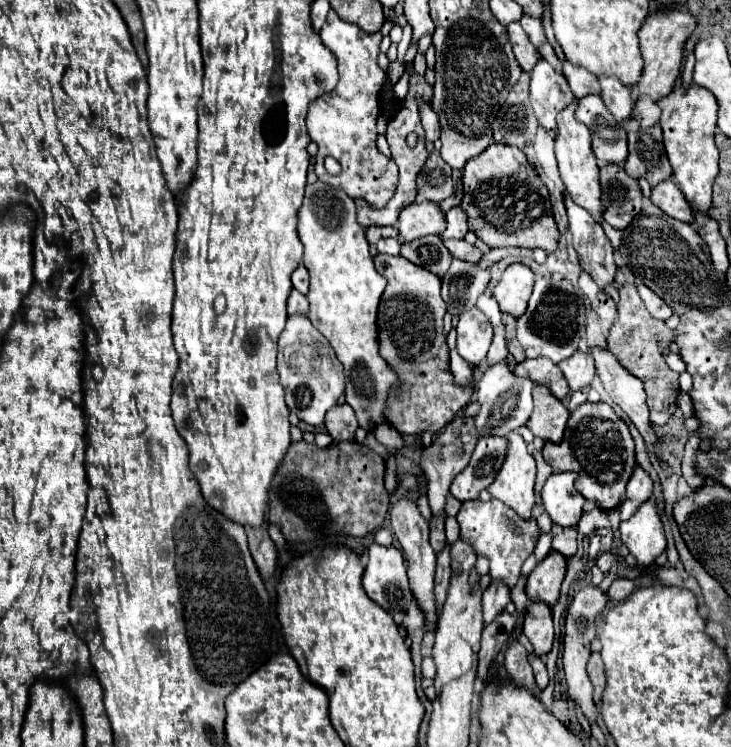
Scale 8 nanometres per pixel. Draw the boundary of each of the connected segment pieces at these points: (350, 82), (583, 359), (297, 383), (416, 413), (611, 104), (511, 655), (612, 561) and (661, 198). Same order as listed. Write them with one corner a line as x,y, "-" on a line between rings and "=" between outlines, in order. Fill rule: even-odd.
336,11
328,13
326,23
320,29
322,43
336,55
338,59
338,85
334,91
318,97
310,103
308,111
308,133
312,141
318,145
316,157
316,175
320,181
340,187
352,199
362,197
370,207
384,209
392,199
398,185
398,167
392,159
384,157
376,149
376,117
380,113
378,93
384,85
386,73
378,67
376,57
380,53
382,33
364,33
358,25
342,21
-
324,157
334,157
342,171
338,175
330,175
324,169
=
576,351
572,357
558,363
558,367
562,369
564,377
568,379
568,385
572,391
578,391
578,389
590,385
596,375
592,355
584,353
584,351
=
300,313
288,315
286,327
280,333
278,375
280,385
284,387
284,399
288,409
296,413
300,421
314,427
324,423
326,411
334,407
338,403
338,397
344,393
344,369
336,359
334,349
322,337
322,333
310,323
310,319
=
378,253
374,257
374,265
378,273
388,279
388,285
378,309
380,355
386,361
390,361
390,367
394,367
394,371
398,371
398,377
400,377
400,389
396,395
388,399
388,405
386,405
386,421
392,427
396,427
402,435
422,435
424,431
440,433
444,425
450,423
456,417
456,413
470,403
470,397
474,393
474,383
458,385
450,371
450,349
448,349
444,325
442,325
446,303
440,297
440,279
428,269
410,263
402,255
392,257
392,255
=
600,77
602,85
602,99
610,113
616,117
616,121
630,119
634,115
634,101
632,101
632,91
618,83
614,77
=
514,641
514,643
510,643
506,647
506,653
504,653
504,669
508,671
508,675
514,681
518,681
518,685
524,685
524,687
532,689
538,695
534,673
532,673
532,667
528,663
528,653
526,653
526,649
518,641
=
610,551
602,553
602,555
598,557
598,561
596,561
596,565
598,565
598,569
602,571
604,577
610,573
610,567
616,565
616,563
618,563
618,555
616,555
616,553
610,553
=
672,179
662,181
656,187
652,187
652,203
660,207
672,219
678,219
684,223
694,221
692,207
686,203
686,197
682,195
682,191
676,187

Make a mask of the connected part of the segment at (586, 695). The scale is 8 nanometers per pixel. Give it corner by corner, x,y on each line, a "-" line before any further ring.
590,585
574,595
568,617
566,617
566,625
564,625
562,661
564,661
566,683
568,683
568,695
572,701
576,701
580,705
582,713
586,715
586,719
590,723
596,721
596,705
592,701
592,683
590,683
590,677
586,673
586,663
590,659
590,645
596,639
596,621
602,615
602,611
608,607
608,603
610,603
610,597
606,593
602,593
598,587

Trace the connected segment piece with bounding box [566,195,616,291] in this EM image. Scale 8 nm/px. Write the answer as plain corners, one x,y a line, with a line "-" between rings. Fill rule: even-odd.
566,195
566,211
568,211
568,229
574,241
574,249
580,257
582,269
598,283
600,291
604,291
616,277
614,249
604,235
600,223
592,219
592,215
578,207

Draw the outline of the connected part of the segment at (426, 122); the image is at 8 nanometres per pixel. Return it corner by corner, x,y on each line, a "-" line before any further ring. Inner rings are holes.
418,99
420,119
424,131
426,131
426,139
428,141
436,141
440,137
440,122
438,116
428,103
424,103
422,99

